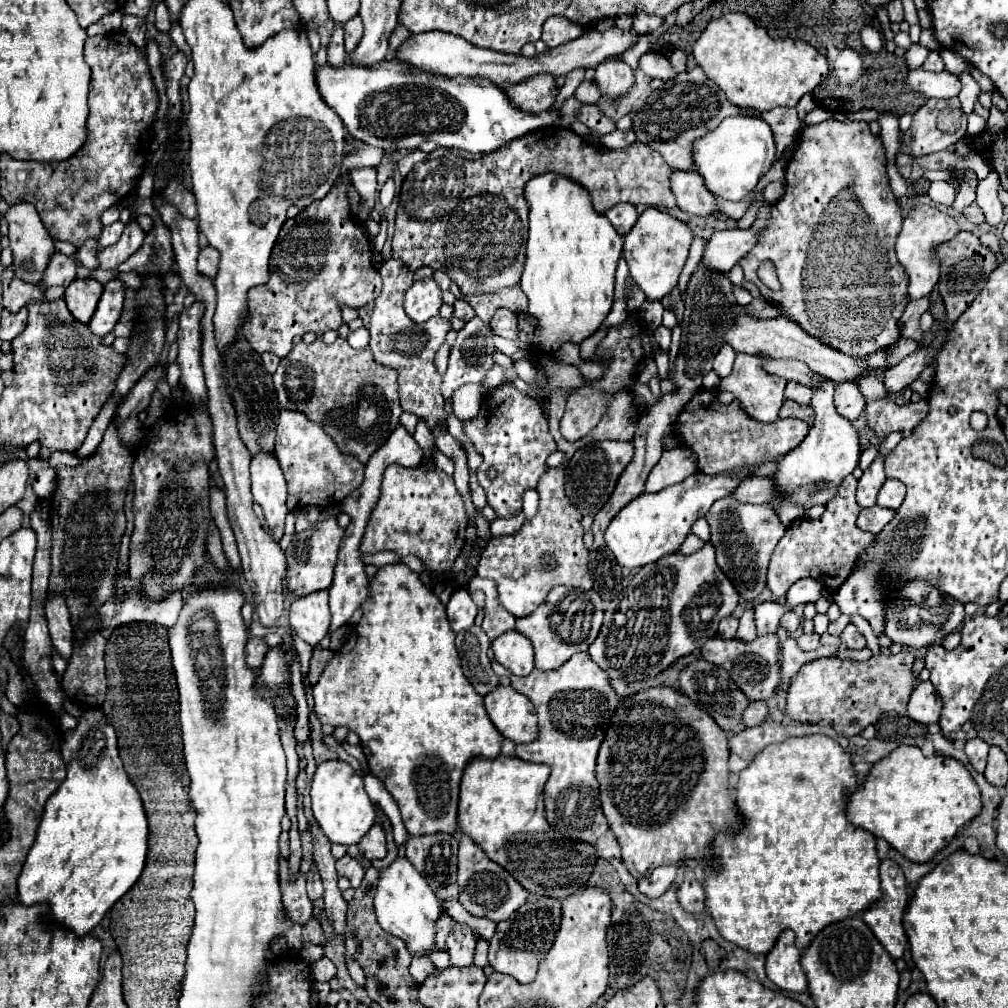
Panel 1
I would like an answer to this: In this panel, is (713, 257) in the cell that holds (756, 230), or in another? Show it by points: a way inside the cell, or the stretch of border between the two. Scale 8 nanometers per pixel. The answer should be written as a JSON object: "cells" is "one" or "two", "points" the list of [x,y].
{"cells":"one","points":[[734,246]]}

